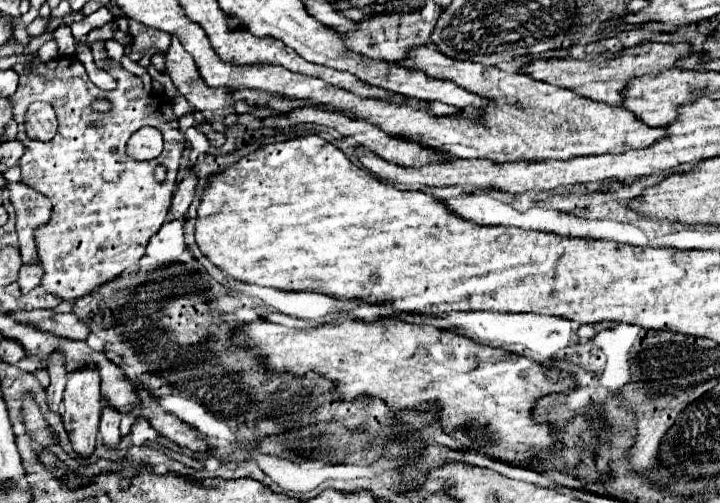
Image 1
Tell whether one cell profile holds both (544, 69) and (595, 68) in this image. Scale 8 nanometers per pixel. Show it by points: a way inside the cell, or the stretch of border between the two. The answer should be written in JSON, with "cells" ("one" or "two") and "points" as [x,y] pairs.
{"cells":"one","points":[[569,64]]}

